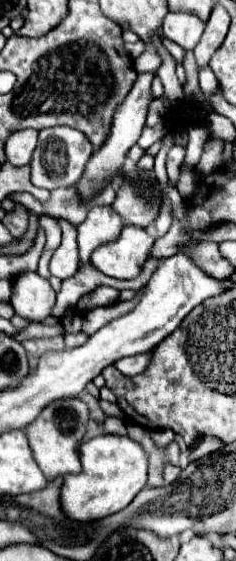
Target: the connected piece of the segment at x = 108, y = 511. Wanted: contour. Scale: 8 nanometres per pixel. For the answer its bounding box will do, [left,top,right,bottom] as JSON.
[60,435,148,521]

